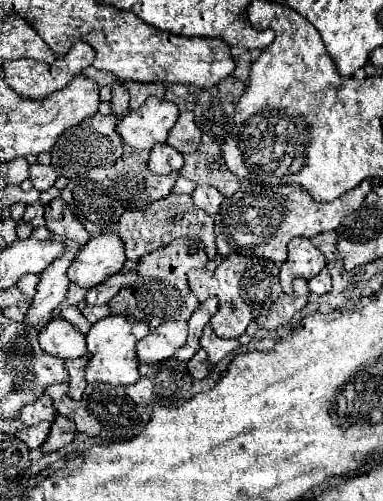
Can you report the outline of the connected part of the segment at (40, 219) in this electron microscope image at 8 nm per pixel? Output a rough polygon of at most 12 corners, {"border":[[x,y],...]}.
{"border":[[26,205],[20,219],[32,227],[44,225],[44,205]]}

